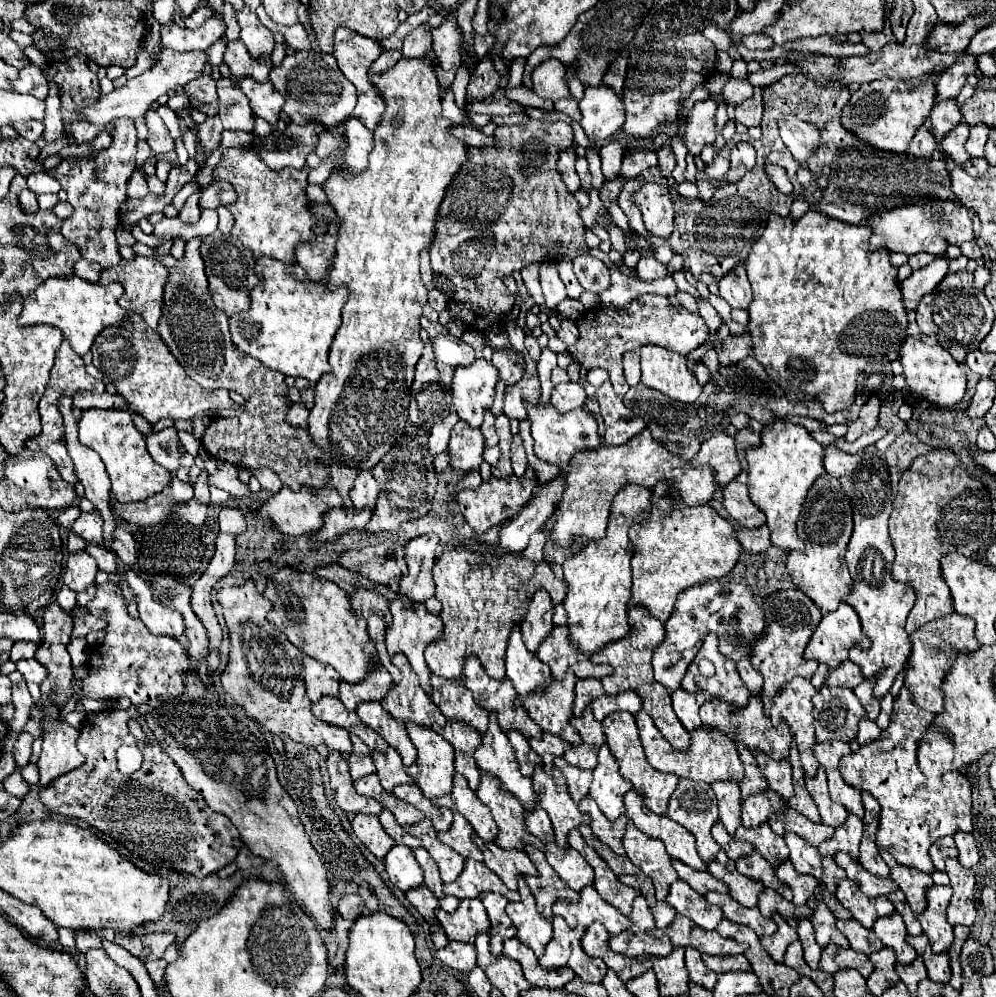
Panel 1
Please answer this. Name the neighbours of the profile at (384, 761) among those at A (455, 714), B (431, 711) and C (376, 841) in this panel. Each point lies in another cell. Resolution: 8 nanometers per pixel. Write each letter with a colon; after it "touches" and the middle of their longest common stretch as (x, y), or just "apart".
A: apart
B: apart
C: apart

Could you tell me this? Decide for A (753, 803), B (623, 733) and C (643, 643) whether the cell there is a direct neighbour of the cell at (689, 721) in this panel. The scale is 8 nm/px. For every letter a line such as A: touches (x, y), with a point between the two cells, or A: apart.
A: apart
B: apart
C: touches (676, 714)

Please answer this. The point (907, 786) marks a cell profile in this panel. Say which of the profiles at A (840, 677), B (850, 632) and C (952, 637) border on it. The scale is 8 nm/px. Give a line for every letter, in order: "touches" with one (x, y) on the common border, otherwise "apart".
A: apart
B: apart
C: touches (915, 702)

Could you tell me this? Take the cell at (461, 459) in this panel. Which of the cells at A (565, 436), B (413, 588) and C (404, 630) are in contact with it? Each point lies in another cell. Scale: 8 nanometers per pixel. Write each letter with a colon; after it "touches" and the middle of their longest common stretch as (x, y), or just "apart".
A: apart
B: apart
C: apart

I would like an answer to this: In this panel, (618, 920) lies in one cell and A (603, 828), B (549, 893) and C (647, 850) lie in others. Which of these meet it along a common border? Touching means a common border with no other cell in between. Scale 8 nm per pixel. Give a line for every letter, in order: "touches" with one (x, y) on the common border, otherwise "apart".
A: apart
B: touches (563, 900)
C: apart

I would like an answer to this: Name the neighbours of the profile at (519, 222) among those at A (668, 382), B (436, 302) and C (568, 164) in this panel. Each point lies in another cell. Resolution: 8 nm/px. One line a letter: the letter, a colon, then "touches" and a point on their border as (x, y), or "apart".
A: apart
B: touches (443, 294)
C: touches (560, 173)

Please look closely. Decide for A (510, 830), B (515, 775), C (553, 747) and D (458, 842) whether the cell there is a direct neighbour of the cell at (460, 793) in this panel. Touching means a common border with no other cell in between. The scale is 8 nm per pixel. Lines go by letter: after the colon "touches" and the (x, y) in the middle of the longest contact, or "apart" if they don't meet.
A: touches (491, 814)
B: apart
C: apart
D: touches (466, 820)

